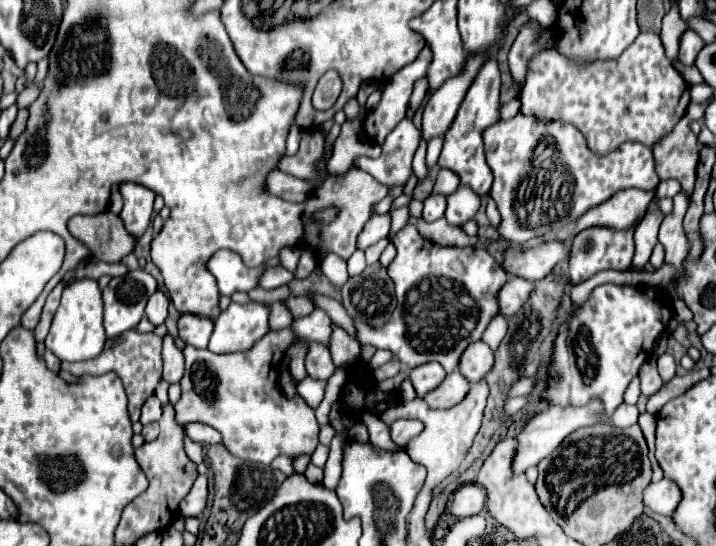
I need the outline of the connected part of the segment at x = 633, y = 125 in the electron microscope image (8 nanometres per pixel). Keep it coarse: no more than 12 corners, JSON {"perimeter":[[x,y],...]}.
{"perimeter":[[659,34],[617,60],[527,66],[521,112],[595,154],[653,146],[689,106]]}

